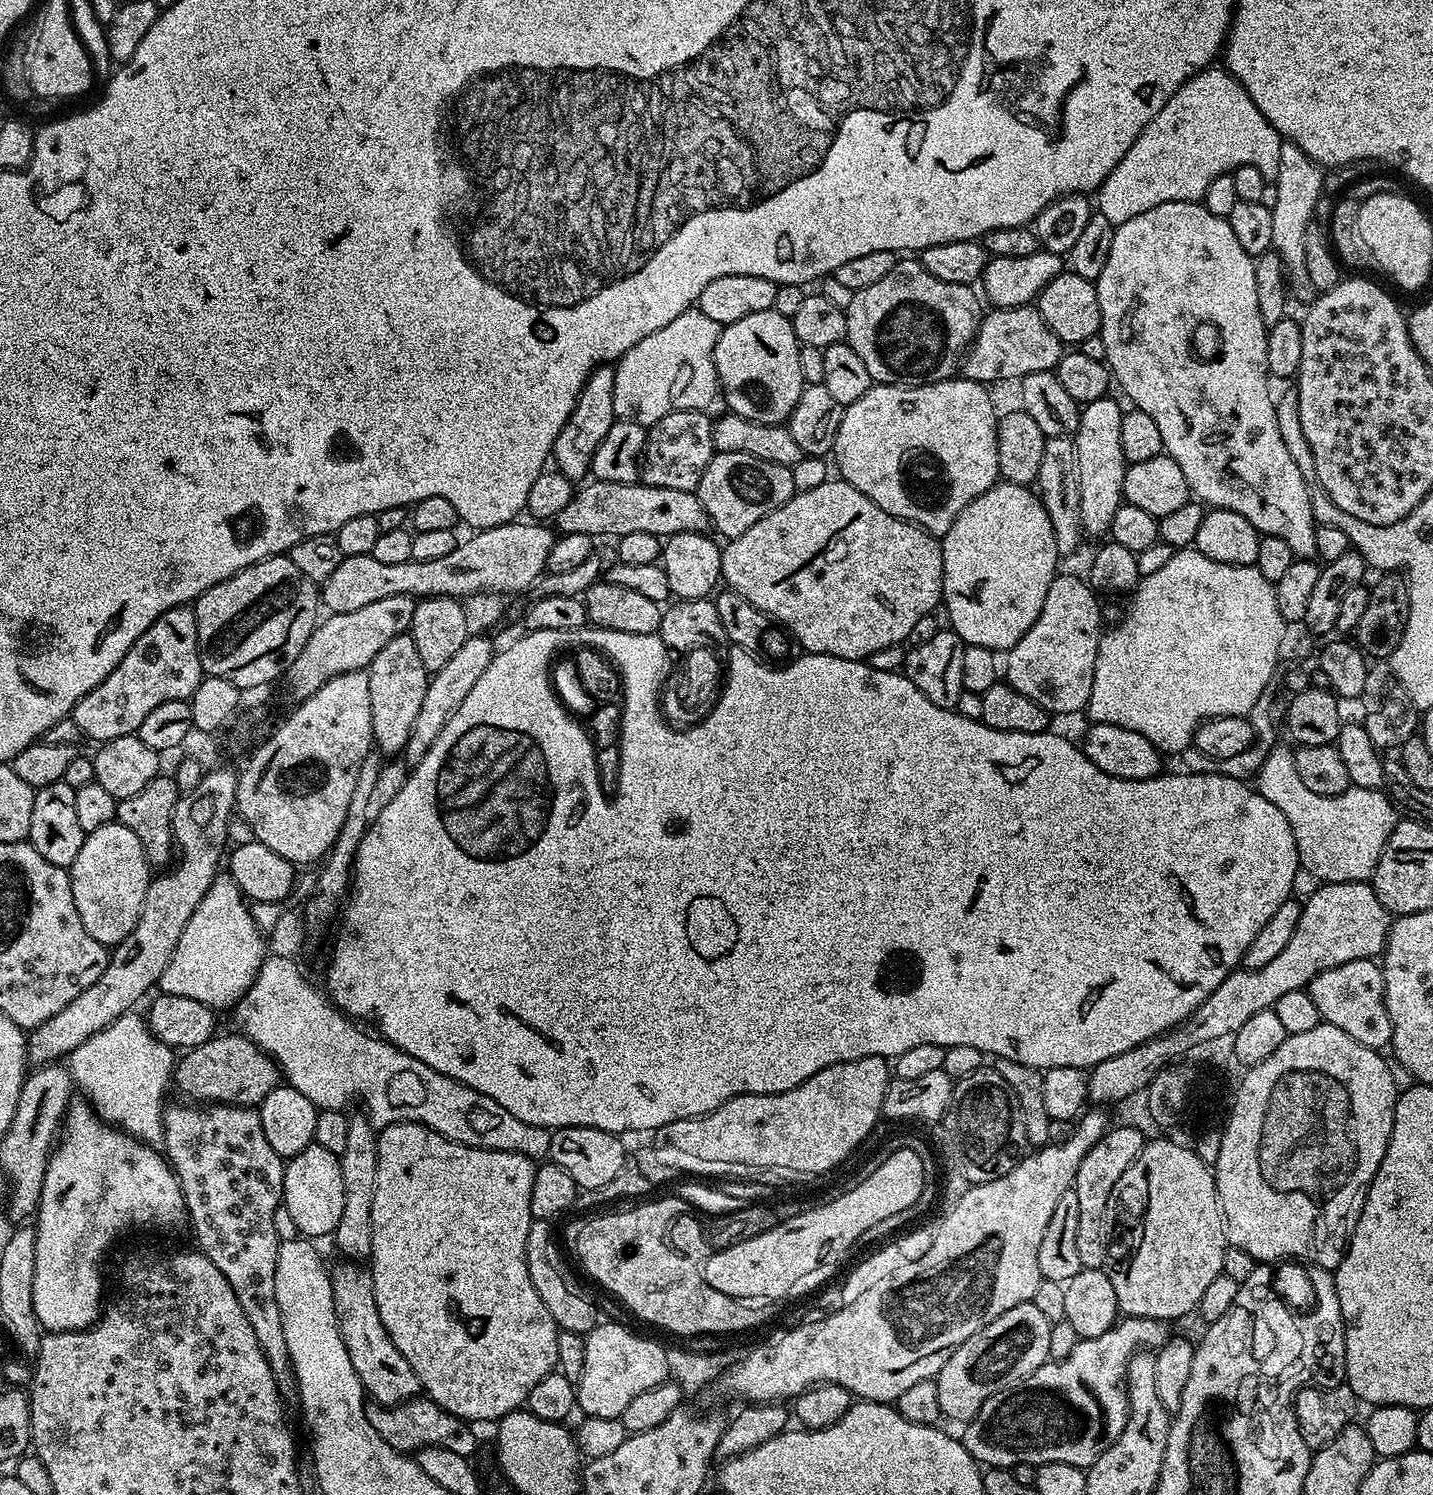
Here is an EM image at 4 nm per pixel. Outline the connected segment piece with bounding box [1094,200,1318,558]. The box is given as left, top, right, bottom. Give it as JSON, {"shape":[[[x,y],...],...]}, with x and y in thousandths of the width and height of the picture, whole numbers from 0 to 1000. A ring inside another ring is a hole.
{"shape":[[[830,134],[822,135],[811,135],[805,138],[805,140],[800,140],[797,143],[791,143],[786,148],[779,151],[777,163],[775,165],[775,173],[772,173],[772,178],[769,183],[764,187],[766,205],[768,205],[768,221],[766,224],[772,231],[772,243],[775,251],[782,256],[782,260],[790,267],[789,270],[796,273],[803,280],[805,280],[809,289],[811,290],[812,302],[822,312],[829,323],[830,330],[835,335],[846,340],[861,341],[861,344],[867,344],[872,352],[875,352],[880,359],[891,359],[900,365],[902,373],[916,373],[919,371],[918,357],[920,353],[916,340],[915,328],[909,318],[906,309],[901,306],[895,294],[895,290],[890,280],[890,268],[889,263],[885,260],[886,249],[883,242],[883,229],[885,219],[881,215],[881,210],[878,210],[878,197],[875,194],[876,173],[867,167],[861,154],[858,154],[856,146],[850,143],[844,143],[839,136]]]}

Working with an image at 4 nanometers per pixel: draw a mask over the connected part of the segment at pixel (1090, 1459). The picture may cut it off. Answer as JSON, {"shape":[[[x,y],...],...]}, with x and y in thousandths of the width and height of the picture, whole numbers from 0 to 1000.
{"shape":[[[793,880],[782,882],[772,892],[763,896],[752,896],[749,903],[740,910],[732,909],[722,919],[713,922],[704,928],[688,935],[679,950],[672,953],[671,965],[681,979],[689,982],[706,983],[709,979],[727,980],[745,979],[759,983],[779,963],[787,951],[787,912],[791,905],[800,902],[801,899],[809,900],[816,896],[813,886],[809,883],[798,883]]]}

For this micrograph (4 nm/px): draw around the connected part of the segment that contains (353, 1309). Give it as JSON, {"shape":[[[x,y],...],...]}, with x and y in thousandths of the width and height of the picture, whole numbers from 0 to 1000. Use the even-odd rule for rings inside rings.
{"shape":[[[248,844],[237,845],[240,845],[232,845],[230,848],[233,876],[239,898],[241,898],[241,906],[244,906],[244,911],[247,913],[247,919],[250,919],[255,932],[263,939],[273,940],[288,936],[294,930],[294,927],[289,916],[286,916],[286,911],[283,911],[278,900],[272,898],[272,892],[269,892],[267,882],[264,882],[259,850]]]}

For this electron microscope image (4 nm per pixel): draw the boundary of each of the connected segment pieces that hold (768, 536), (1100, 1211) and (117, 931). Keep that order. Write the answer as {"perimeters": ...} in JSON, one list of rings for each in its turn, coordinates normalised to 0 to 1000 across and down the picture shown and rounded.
{"perimeters":[[[[579,320],[569,328],[555,329],[545,340],[541,340],[539,342],[535,344],[535,346],[526,349],[526,352],[523,352],[521,357],[510,359],[505,365],[502,373],[504,373],[502,384],[505,390],[510,395],[521,400],[521,403],[529,405],[529,408],[534,409],[542,418],[549,421],[552,427],[558,433],[559,431],[561,433],[559,434],[564,437],[570,436],[582,440],[605,442],[606,439],[610,437],[610,435],[631,431],[635,421],[638,421],[638,418],[641,417],[641,413],[650,411],[653,404],[657,403],[659,397],[659,379],[656,361],[650,356],[645,356],[640,351],[634,351],[633,348],[625,348],[623,345],[620,345],[618,341],[613,340],[609,334],[602,332],[598,326],[593,325],[588,320]]],[[[782,752],[774,754],[773,757],[761,767],[758,775],[752,777],[752,785],[749,793],[752,799],[752,841],[754,848],[770,848],[772,841],[772,804],[775,804],[775,799],[777,793],[780,793],[780,788],[786,785],[787,781],[794,775],[800,765],[798,760],[790,752]]],[[[83,550],[68,553],[68,555],[59,559],[57,569],[54,569],[54,574],[52,574],[49,585],[52,606],[54,609],[54,614],[57,614],[57,619],[60,619],[60,625],[73,633],[80,633],[86,630],[88,625],[94,622],[96,611],[99,611],[99,603],[102,601],[105,588],[105,579],[99,569],[99,563],[96,563],[96,558]]]]}

